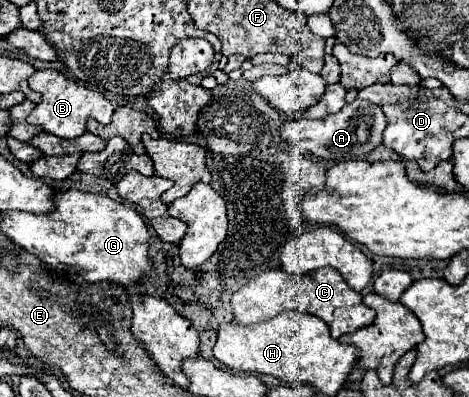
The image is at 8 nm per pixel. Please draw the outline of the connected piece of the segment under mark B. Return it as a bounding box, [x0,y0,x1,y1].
[28,70,114,138]

